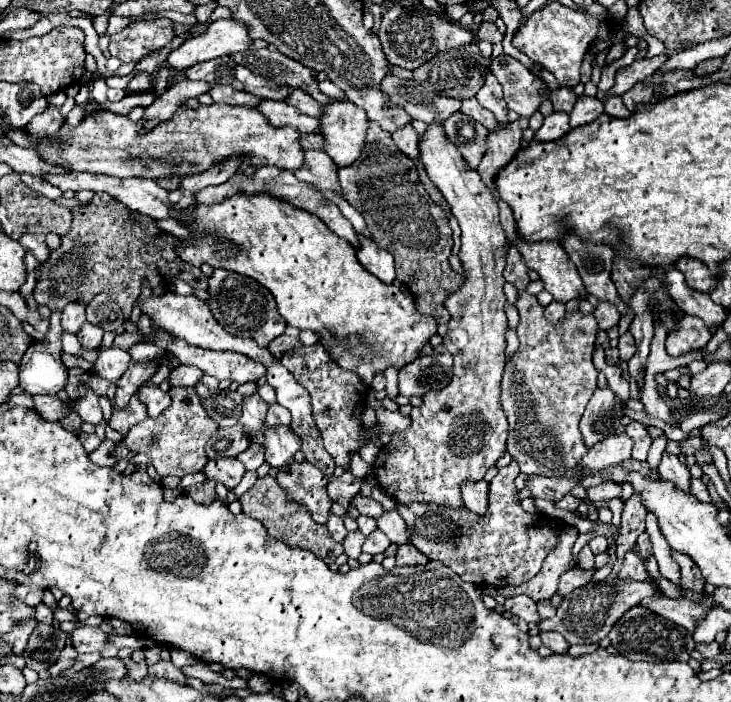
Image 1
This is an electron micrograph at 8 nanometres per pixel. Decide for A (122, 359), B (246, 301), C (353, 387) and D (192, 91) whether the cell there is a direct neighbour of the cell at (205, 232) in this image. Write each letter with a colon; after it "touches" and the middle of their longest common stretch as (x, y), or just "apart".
A: apart
B: touches (259, 284)
C: touches (341, 366)
D: apart

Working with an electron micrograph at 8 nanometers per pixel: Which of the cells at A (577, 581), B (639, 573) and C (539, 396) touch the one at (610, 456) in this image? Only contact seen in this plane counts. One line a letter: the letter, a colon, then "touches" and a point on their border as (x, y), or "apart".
A: apart
B: apart
C: touches (580, 463)

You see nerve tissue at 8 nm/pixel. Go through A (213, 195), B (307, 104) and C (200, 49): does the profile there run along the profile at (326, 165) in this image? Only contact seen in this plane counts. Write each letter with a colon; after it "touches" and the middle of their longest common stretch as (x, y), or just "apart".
A: touches (306, 183)
B: apart
C: apart

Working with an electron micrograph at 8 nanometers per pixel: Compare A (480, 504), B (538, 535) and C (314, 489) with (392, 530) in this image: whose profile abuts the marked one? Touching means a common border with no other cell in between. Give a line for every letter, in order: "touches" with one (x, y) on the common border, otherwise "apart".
A: apart
B: touches (405, 523)
C: apart

